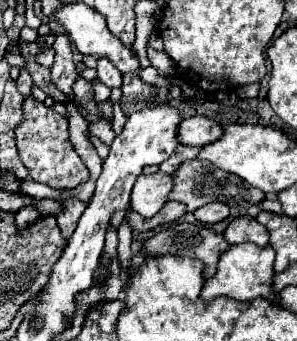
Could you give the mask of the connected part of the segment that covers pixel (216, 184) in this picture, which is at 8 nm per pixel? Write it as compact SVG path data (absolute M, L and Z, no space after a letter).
M186 160L178 166L178 170L172 174L174 188L168 194L168 200L176 200L186 204L188 212L194 212L202 208L208 202L222 202L232 208L232 212L238 212L242 208L248 208L250 204L258 204L264 198L264 192L256 188L248 188L244 180L236 180L236 176L228 176L228 172L220 172L220 168L212 168L212 164L200 164L200 160Z

